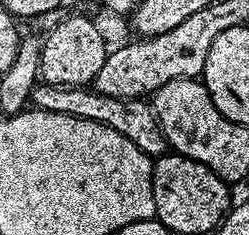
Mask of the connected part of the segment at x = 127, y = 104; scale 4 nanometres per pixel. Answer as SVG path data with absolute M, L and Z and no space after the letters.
M42 82L35 87L32 100L44 112L68 114L76 118L107 124L112 130L124 134L124 138L128 138L128 142L132 142L132 146L136 146L146 156L157 158L167 155L166 136L162 132L162 127L158 124L158 115L154 113L153 107L145 99L125 100L124 98L112 98L93 91L89 87L57 88Z

